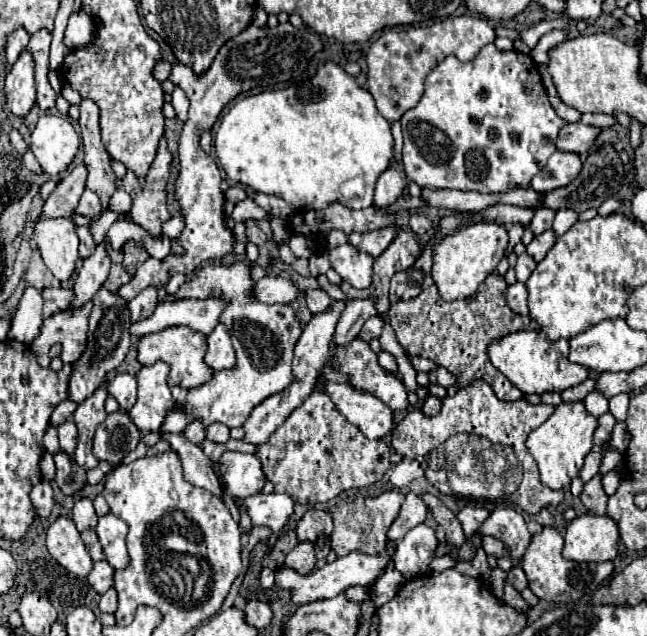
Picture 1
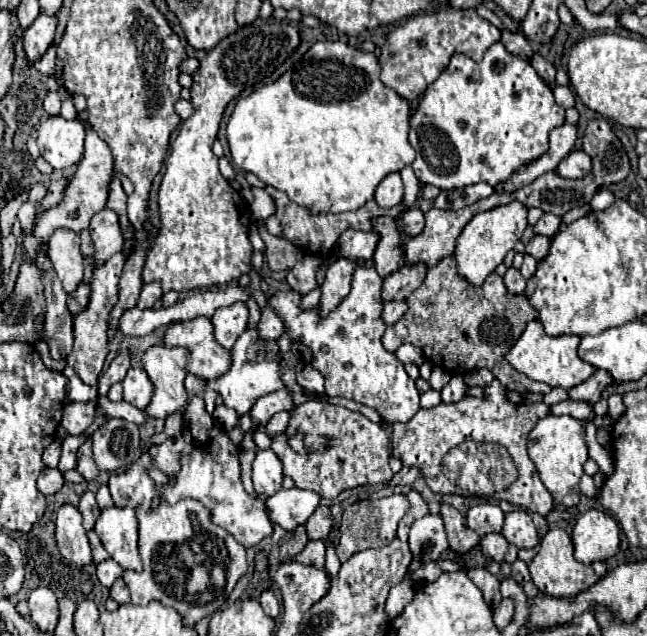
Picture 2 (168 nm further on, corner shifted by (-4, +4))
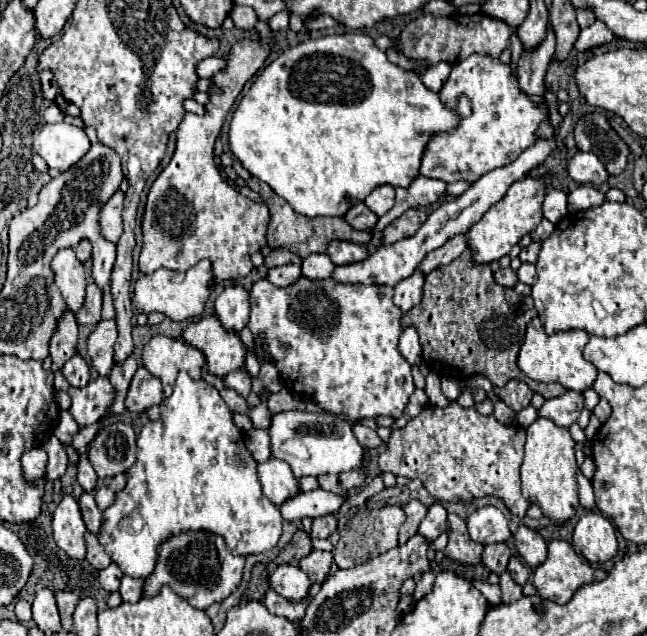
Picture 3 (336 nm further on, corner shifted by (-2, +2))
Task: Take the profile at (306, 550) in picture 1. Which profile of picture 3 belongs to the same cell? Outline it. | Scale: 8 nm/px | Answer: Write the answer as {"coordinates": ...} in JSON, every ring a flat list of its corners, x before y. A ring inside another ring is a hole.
{"coordinates":[[313,550,309,556,305,556,299,562,299,568,309,576,311,582,325,582,329,576,329,568,333,564,331,552,323,550]]}

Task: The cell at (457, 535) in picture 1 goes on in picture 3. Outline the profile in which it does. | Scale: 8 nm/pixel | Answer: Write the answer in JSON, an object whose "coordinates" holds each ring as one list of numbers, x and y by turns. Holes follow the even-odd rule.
{"coordinates":[[449,514,447,518,447,532,449,532,449,544,445,548,445,556,449,560,455,560,459,564,479,564,483,544,477,544,469,538,467,524,457,514]]}

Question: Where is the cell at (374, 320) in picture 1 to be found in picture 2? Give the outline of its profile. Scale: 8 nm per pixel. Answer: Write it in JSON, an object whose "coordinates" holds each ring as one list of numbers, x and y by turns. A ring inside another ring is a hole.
{"coordinates":[[389,302,389,304,383,306,381,318,383,318,383,322,385,322,387,326,393,326,393,324,403,316,405,310,407,310,407,304,405,304,405,302]]}

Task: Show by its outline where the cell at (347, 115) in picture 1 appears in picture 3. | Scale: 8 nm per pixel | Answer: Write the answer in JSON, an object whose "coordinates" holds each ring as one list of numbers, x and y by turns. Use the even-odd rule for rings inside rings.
{"coordinates":[[333,34,333,36,321,36,321,38,309,38,289,50,285,50,277,60,273,60,261,74,259,78,253,82,253,86,249,88,249,92,241,98,233,120,231,120,231,130,229,130,229,146,233,156,251,172,251,176,259,178,261,182,267,182,281,198,285,198,291,208,299,214,305,216,343,216,353,204,363,202,371,190,375,190,377,186,389,184,389,186,411,186,411,182,417,178,419,174,419,164,421,164,421,156,423,150,429,142,429,138,433,134,441,134,441,132,453,132,461,118,469,116,471,112,471,104,467,96,459,96,457,98,457,108,449,108,441,102,439,92,429,90,423,82,421,82,421,74,413,72,413,70,403,70,395,64,391,64,387,60,387,54,383,50,379,50,373,42,371,36,367,34]]}

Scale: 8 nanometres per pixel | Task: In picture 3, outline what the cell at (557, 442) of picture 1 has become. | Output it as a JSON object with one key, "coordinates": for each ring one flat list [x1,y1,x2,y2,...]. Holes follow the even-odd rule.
{"coordinates":[[537,418,527,428,525,442,525,458,521,464,521,480,523,480,523,496,537,504,543,514,555,524,563,524,571,520,579,508,577,498,577,462,575,462,575,440,571,438,567,428,553,424,551,420]]}

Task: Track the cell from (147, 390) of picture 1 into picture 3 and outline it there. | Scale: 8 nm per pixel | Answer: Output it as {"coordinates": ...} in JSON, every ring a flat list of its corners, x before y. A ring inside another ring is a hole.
{"coordinates":[[157,334,143,346,143,366,163,382,165,396,169,396,181,370,189,372,195,380,201,378,205,354,181,338]]}

